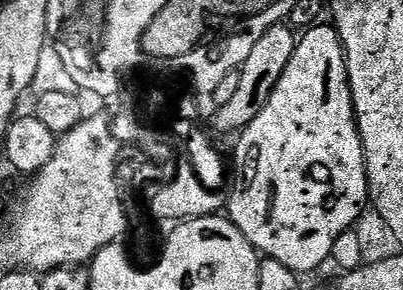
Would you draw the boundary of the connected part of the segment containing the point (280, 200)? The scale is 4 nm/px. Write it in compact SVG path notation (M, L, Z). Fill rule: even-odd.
M322 22L308 29L298 39L295 54L291 54L291 62L287 62L287 66L283 70L283 78L279 78L279 86L275 86L271 98L267 98L267 106L263 106L263 110L259 110L259 118L255 118L255 122L251 122L247 127L241 129L236 140L237 149L233 152L233 166L231 162L231 186L233 182L233 188L231 187L231 191L228 193L228 219L232 220L234 226L243 234L243 238L247 238L249 245L257 249L262 257L275 262L283 262L283 266L287 266L287 270L298 274L315 271L324 260L328 261L332 257L335 238L339 238L339 234L350 231L356 225L353 223L360 218L365 204L367 208L370 203L365 151L357 129L357 115L353 109L353 95L349 85L345 47L341 45L341 36L337 33L336 27Z

